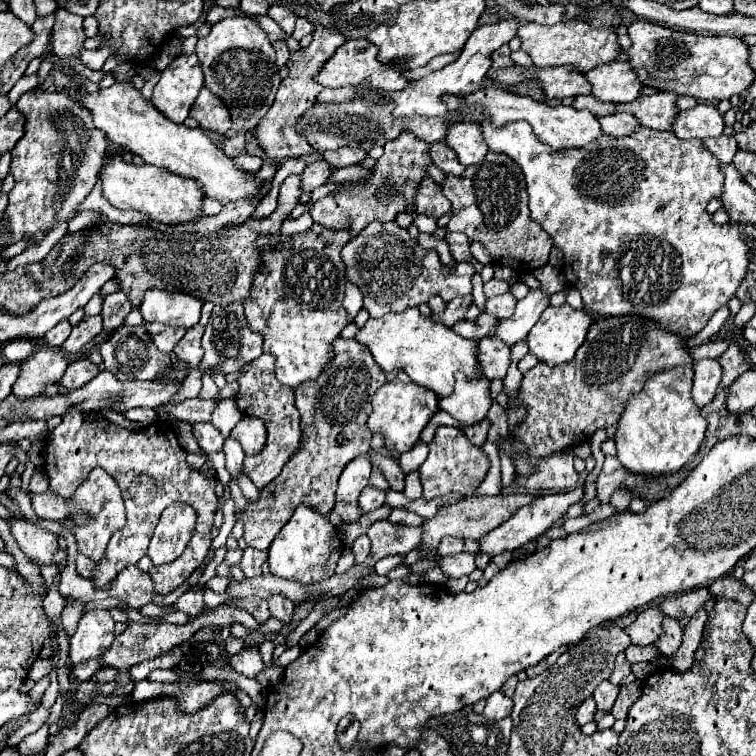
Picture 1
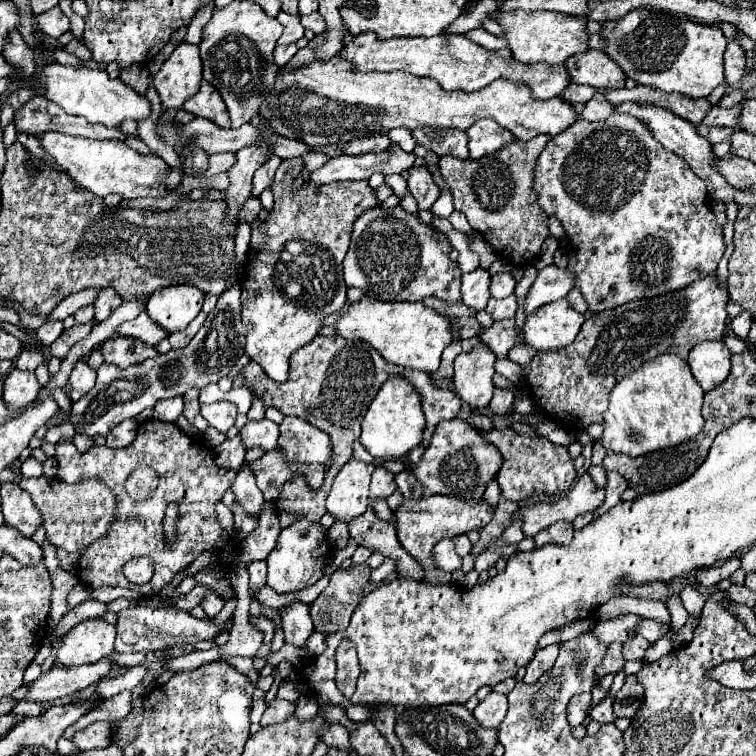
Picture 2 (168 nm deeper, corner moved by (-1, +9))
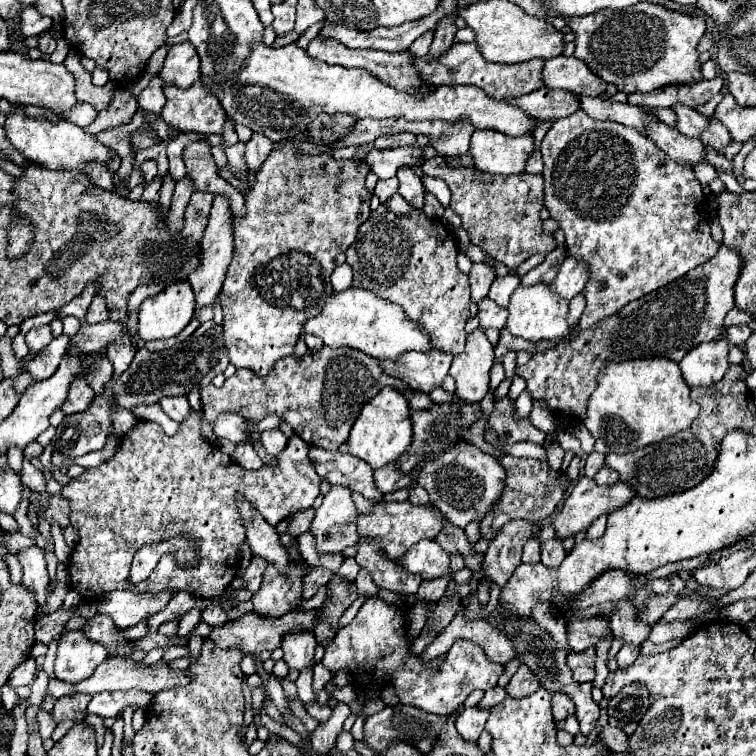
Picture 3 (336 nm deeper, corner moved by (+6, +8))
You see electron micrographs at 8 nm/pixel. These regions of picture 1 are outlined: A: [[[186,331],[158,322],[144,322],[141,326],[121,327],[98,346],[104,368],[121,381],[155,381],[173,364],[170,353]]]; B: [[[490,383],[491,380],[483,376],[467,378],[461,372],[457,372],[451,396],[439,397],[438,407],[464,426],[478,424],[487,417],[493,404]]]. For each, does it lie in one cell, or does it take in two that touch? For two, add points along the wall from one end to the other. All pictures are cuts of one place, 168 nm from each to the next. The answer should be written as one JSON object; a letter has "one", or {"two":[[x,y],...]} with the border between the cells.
{"A":{"two":[[144,324],[146,334],[153,345],[159,351],[169,353]]},"B":"one"}

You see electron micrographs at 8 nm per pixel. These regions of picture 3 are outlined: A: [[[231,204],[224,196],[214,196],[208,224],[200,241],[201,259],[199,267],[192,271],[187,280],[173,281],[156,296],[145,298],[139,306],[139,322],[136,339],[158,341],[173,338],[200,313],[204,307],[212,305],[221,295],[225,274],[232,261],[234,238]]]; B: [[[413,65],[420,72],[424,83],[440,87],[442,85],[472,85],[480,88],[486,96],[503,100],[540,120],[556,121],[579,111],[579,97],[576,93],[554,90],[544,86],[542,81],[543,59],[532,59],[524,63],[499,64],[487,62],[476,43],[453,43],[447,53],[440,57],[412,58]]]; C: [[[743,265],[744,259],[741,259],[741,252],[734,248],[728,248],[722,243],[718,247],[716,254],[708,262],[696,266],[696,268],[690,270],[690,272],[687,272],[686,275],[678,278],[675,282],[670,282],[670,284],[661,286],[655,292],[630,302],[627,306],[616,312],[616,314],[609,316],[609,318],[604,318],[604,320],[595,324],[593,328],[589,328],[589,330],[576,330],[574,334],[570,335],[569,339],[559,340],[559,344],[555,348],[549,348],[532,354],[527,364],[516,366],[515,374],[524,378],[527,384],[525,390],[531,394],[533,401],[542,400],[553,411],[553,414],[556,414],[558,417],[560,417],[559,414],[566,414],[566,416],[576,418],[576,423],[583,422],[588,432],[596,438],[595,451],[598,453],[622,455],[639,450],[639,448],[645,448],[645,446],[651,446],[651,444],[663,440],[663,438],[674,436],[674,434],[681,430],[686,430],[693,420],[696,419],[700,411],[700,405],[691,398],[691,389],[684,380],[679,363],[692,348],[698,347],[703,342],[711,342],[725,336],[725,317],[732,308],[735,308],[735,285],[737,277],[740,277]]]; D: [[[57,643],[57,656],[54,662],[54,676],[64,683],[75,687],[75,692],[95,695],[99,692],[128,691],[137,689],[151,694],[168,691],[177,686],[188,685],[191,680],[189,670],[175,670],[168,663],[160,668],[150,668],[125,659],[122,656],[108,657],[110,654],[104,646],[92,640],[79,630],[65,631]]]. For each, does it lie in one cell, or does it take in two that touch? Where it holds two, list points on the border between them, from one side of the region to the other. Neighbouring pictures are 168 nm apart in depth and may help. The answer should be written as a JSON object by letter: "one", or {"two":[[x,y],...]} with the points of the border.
{"A":{"two":[[187,280],[194,297],[194,311],[196,313]]},"B":{"two":[[543,86],[524,92],[505,99]]},"C":{"two":[[678,363],[660,356],[609,360],[601,368],[595,388],[586,400],[583,421]]},"D":{"two":[[107,656],[88,677],[81,679],[73,685]]}}

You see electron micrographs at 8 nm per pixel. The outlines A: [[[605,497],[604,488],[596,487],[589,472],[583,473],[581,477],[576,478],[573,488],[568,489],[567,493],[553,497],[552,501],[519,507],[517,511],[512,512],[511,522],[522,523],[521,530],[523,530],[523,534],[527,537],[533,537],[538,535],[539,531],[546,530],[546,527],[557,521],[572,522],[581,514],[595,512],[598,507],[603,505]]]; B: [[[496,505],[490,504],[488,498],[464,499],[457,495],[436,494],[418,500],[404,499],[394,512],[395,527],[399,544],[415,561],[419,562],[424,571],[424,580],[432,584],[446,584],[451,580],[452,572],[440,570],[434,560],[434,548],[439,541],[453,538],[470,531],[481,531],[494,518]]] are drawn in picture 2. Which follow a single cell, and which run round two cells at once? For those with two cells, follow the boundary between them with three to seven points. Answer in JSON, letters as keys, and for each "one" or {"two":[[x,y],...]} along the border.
{"A":"one","B":"one"}

